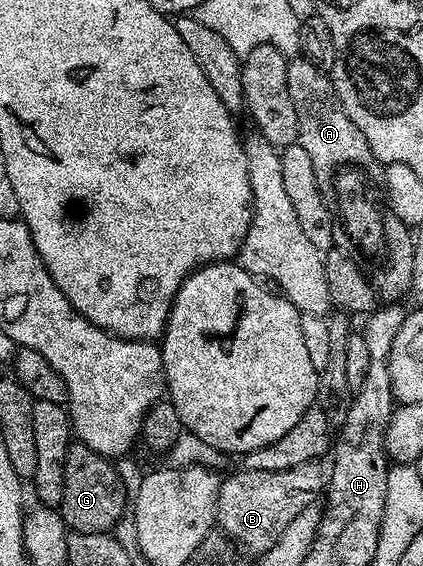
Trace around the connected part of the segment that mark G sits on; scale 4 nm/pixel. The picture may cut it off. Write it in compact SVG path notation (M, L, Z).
M80 441L70 442L65 462L63 501L59 508L65 526L70 532L104 535L112 532L117 524L126 518L125 482L121 480L120 470L109 463L112 462L106 456L95 453L87 444Z

